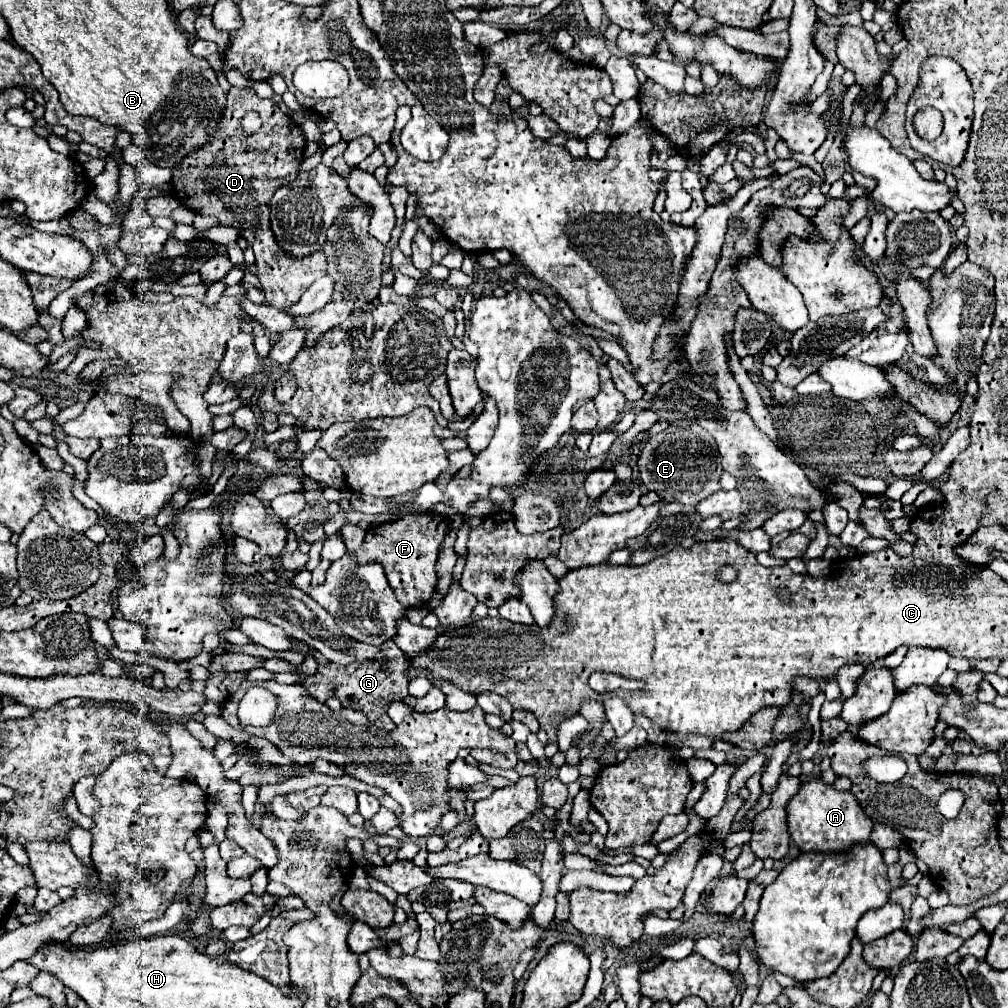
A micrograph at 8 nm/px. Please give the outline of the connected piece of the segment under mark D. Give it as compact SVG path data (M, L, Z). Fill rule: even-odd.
M232 86L226 94L226 108L214 122L208 142L172 168L172 196L202 216L218 218L222 226L238 228L242 238L248 240L248 246L256 254L256 274L266 292L266 304L278 310L298 302L304 290L326 274L322 252L298 258L290 256L278 246L274 232L270 230L270 198L276 186L282 186L298 174L304 144L306 138L302 128L296 126L288 114L280 112L272 100L258 98L254 90ZM248 110L258 112L262 118L262 128L252 136L244 136L240 128L240 118Z

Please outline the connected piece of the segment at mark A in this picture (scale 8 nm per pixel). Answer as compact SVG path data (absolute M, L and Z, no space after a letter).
M810 780L788 802L788 830L800 852L846 854L852 846L870 842L874 822L860 810L860 804L850 792L838 792L822 780Z

